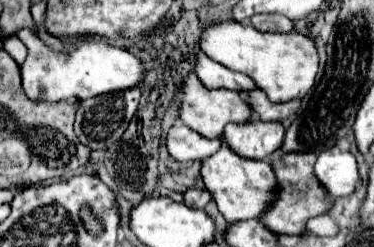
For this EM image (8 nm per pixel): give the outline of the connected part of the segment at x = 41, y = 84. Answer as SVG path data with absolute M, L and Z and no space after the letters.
M21 29L17 37L29 49L25 63L19 65L23 89L29 99L47 99L55 103L67 97L77 97L81 101L103 93L127 91L143 83L145 63L139 57L135 57L131 51L111 45L101 37L87 37L73 43L65 43L67 49L65 55L55 53L51 47L47 47L31 29Z

